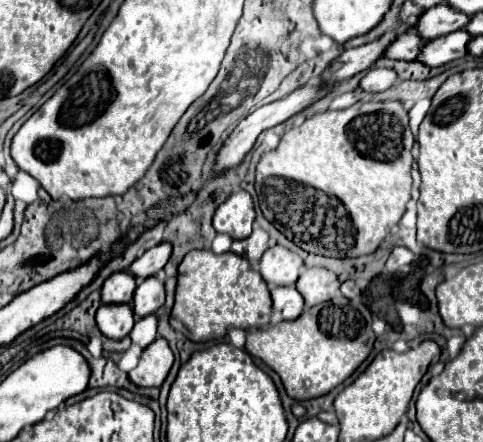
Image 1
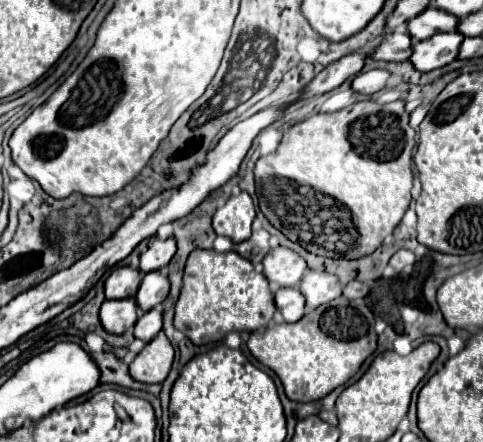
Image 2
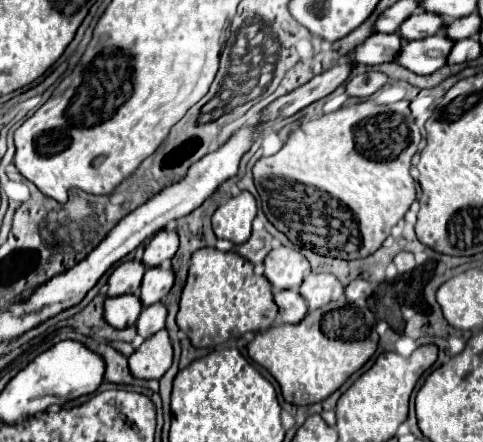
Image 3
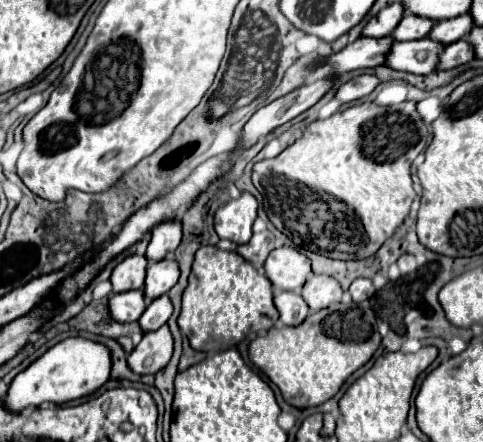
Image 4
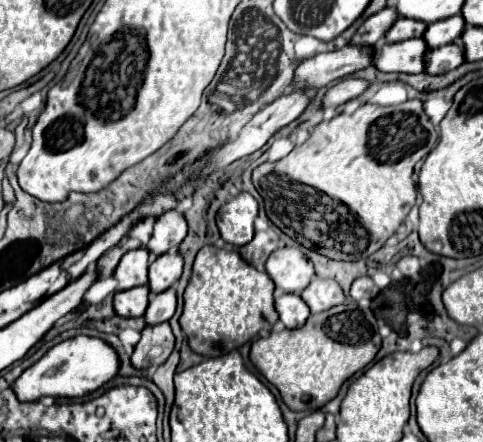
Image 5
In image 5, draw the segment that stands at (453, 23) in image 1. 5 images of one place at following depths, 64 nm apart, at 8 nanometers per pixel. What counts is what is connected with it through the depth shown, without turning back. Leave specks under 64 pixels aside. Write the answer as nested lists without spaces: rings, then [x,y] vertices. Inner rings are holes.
[[[398,18],[394,22],[394,26],[388,30],[388,34],[384,36],[386,42],[400,42],[400,40],[408,40],[408,38],[422,38],[426,32],[426,24],[420,20],[408,20],[408,18]]]

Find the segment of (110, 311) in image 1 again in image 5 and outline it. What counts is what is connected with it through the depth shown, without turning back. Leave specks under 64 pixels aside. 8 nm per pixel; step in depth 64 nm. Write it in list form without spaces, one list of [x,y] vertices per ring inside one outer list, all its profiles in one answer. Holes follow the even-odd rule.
[[[146,286],[116,292],[114,294],[114,310],[122,318],[140,318],[144,316],[144,308],[148,306],[150,292]]]

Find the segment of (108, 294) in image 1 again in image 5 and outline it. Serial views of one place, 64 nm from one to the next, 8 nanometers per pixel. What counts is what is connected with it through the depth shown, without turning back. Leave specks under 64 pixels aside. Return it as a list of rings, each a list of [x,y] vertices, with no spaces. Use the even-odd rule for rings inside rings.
[[[144,248],[130,250],[122,256],[120,264],[114,270],[114,278],[118,280],[116,292],[144,286],[148,282],[148,256],[150,252]]]

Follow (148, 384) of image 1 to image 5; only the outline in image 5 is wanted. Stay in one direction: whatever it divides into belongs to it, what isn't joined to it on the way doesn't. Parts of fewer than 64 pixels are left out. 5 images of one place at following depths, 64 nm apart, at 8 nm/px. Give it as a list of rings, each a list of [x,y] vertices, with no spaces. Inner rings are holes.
[[[158,324],[156,328],[144,328],[142,338],[136,344],[130,362],[138,370],[146,370],[150,366],[160,366],[168,360],[168,356],[174,350],[174,334],[170,330],[170,324]]]

